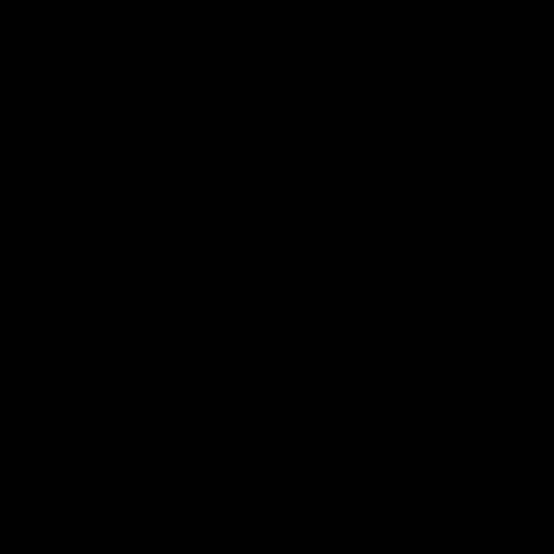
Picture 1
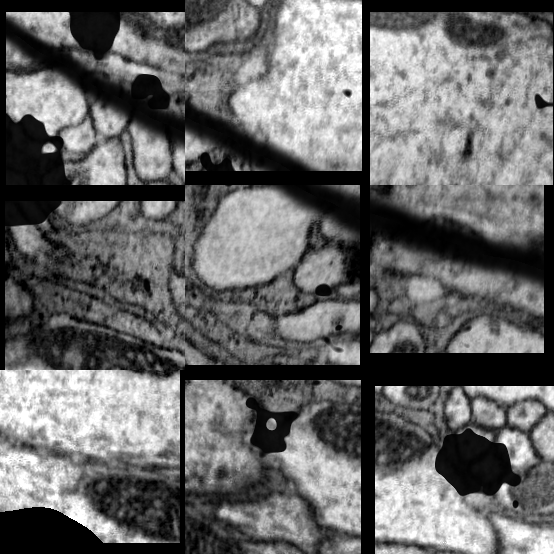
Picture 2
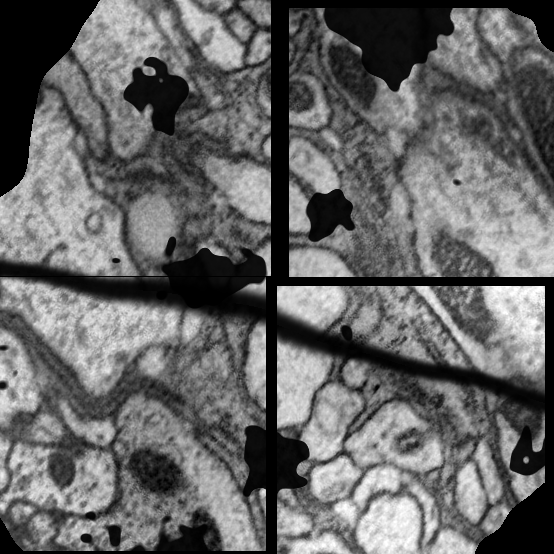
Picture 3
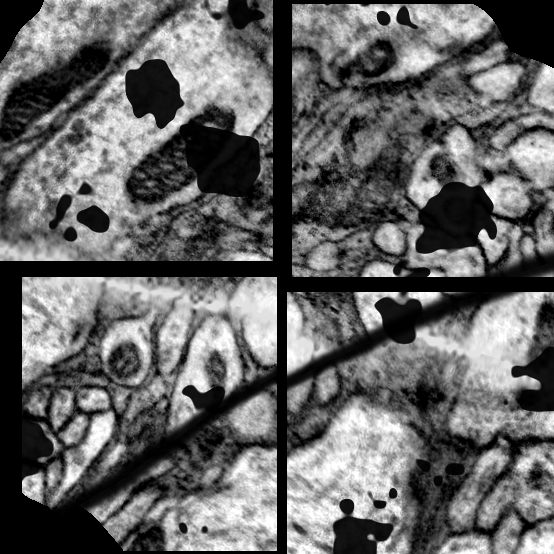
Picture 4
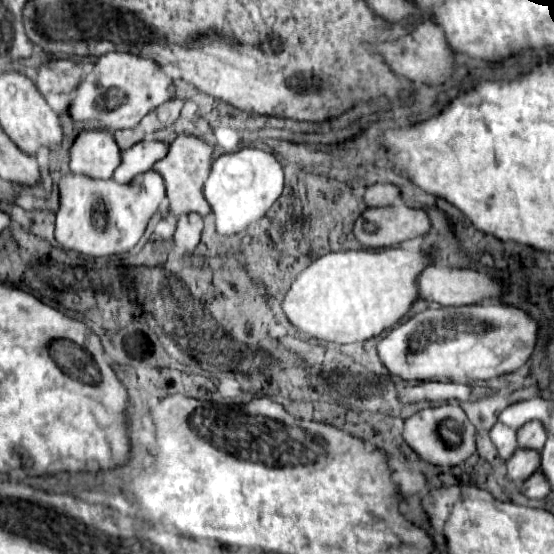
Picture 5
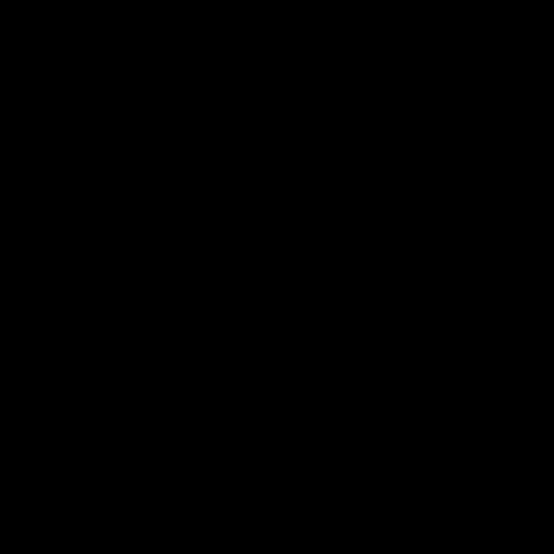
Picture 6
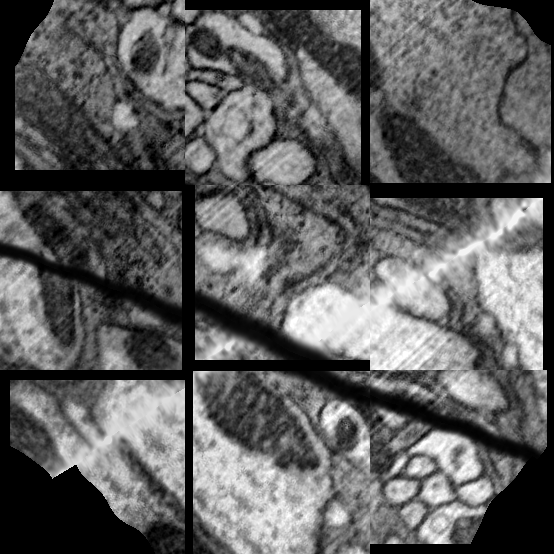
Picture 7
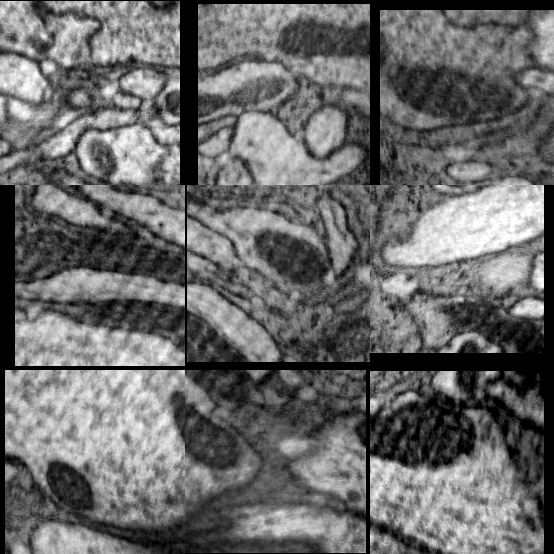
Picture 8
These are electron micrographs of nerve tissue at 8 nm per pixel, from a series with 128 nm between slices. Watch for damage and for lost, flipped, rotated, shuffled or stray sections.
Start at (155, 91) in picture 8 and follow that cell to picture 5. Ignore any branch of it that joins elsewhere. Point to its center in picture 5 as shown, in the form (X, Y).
(59, 76)

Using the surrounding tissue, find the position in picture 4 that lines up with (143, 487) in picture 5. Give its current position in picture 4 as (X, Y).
(186, 49)

